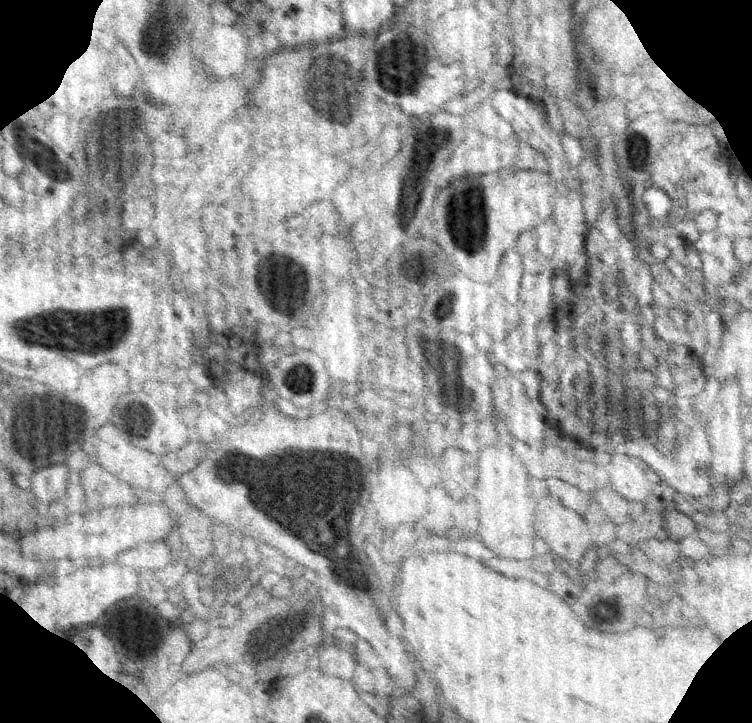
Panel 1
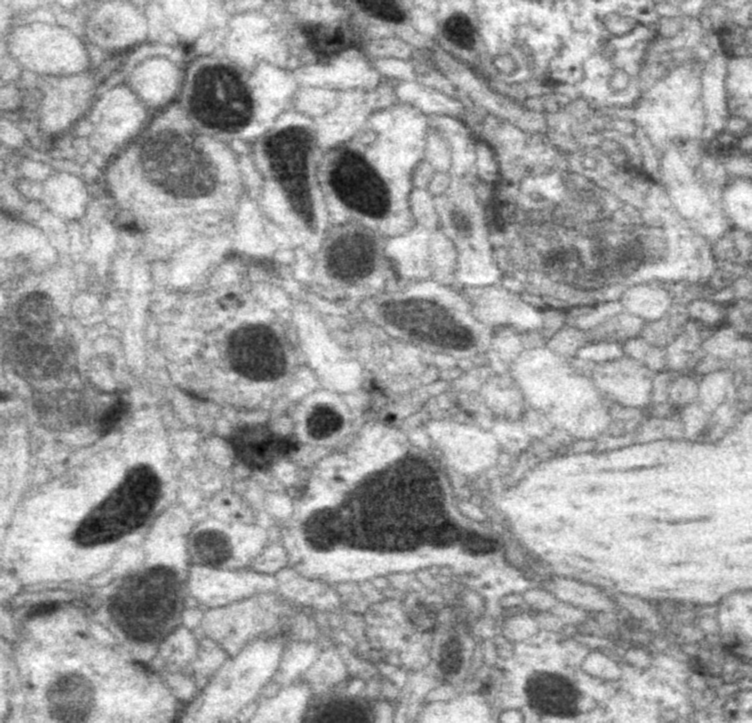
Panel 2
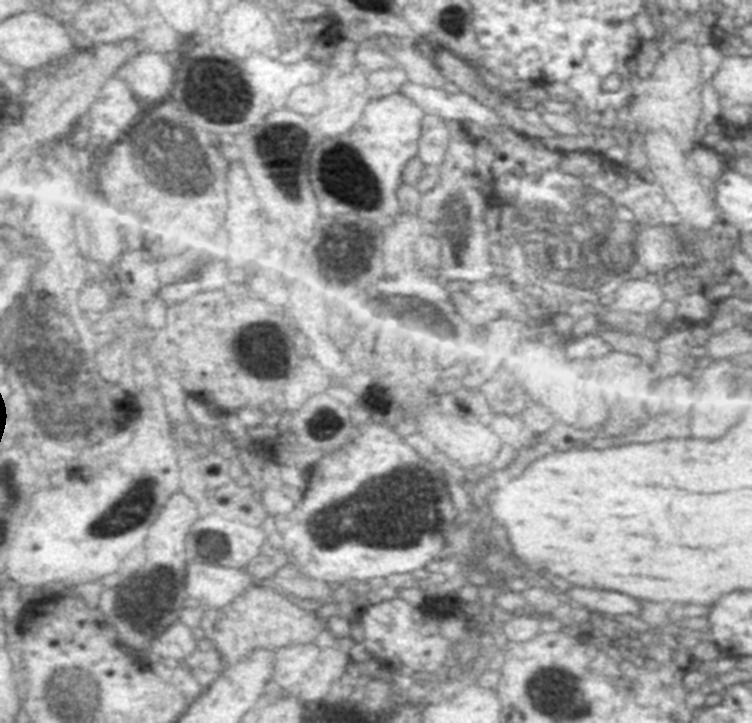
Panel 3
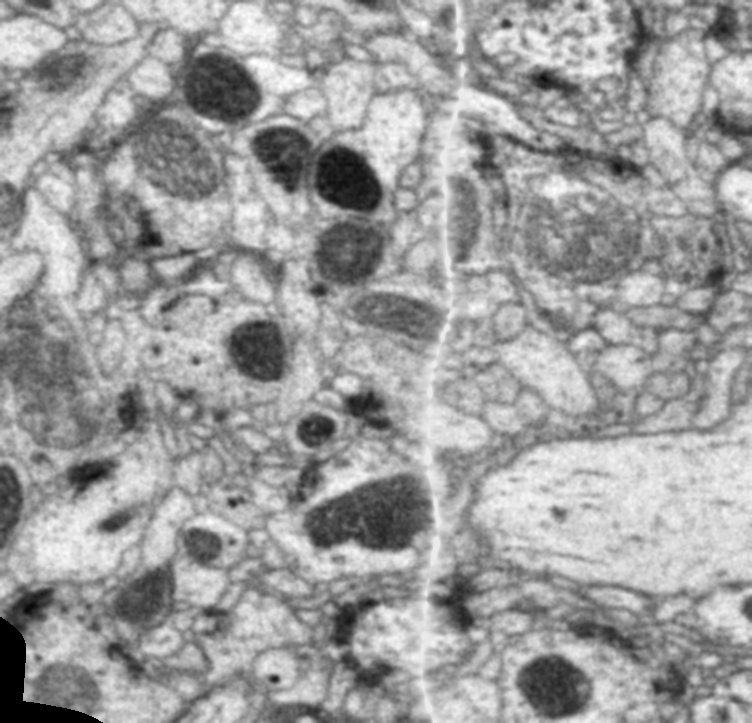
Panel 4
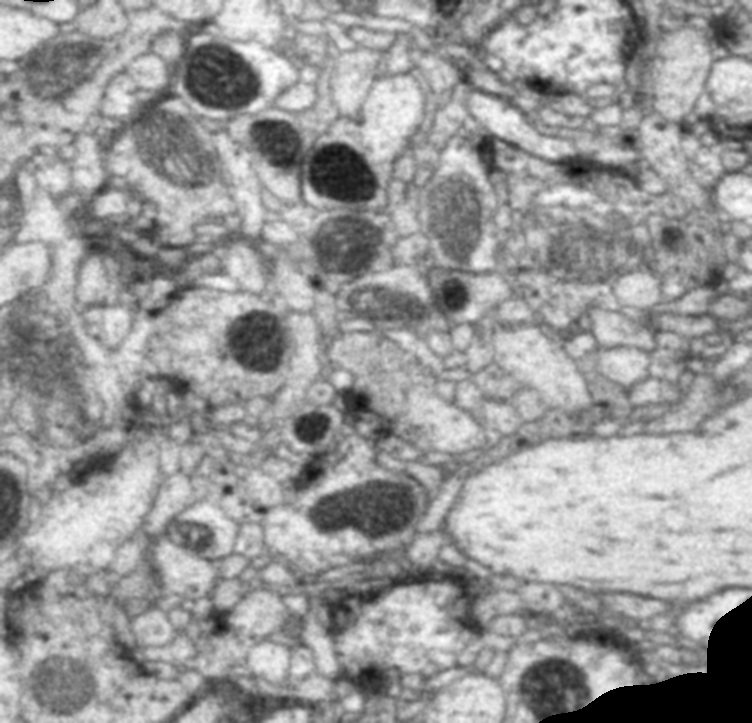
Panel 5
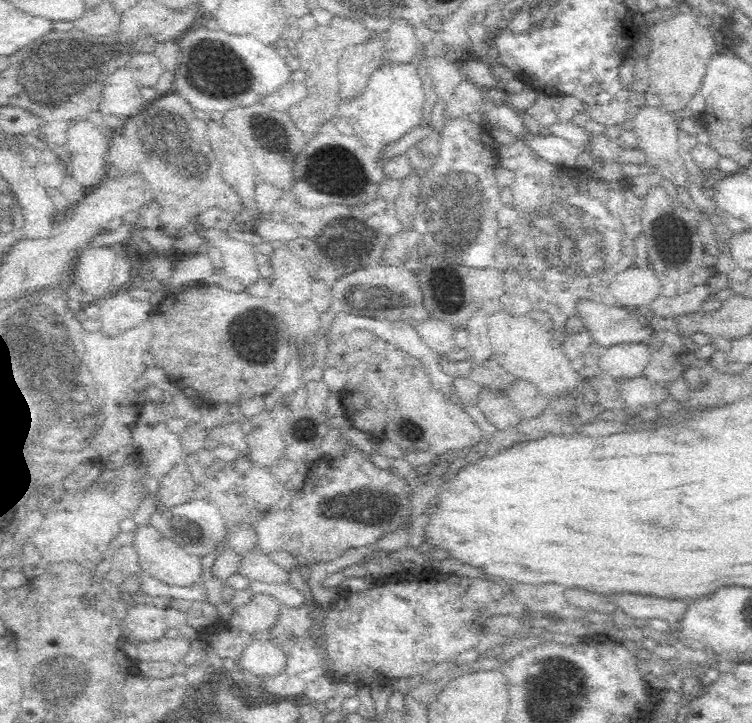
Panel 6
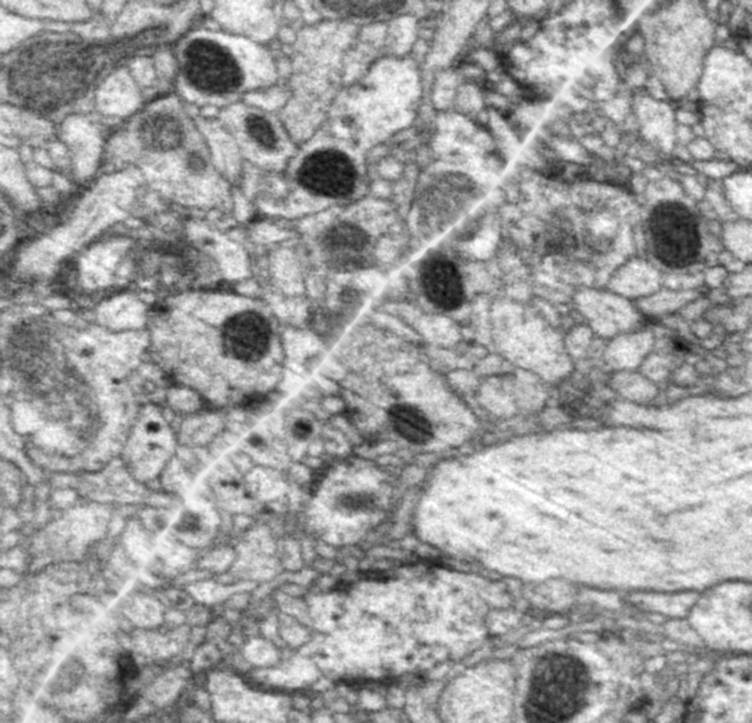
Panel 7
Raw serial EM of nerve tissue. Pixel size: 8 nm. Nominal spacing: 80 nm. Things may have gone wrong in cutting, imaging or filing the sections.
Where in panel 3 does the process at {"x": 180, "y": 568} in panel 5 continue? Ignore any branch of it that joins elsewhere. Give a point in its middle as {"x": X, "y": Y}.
{"x": 216, "y": 586}

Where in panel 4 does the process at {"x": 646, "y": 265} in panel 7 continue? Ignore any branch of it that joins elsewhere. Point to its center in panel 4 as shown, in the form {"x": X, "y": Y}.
{"x": 640, "y": 288}

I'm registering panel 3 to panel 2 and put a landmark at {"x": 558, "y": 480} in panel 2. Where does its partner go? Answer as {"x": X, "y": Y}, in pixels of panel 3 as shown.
{"x": 562, "y": 481}

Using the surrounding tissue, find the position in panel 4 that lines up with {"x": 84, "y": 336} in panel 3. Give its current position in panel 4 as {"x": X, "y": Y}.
{"x": 80, "y": 340}

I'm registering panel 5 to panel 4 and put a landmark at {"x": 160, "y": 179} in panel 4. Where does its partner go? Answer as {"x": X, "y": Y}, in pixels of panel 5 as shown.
{"x": 160, "y": 174}

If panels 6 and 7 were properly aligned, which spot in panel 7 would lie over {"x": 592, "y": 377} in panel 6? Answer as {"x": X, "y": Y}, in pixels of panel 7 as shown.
{"x": 595, "y": 373}

